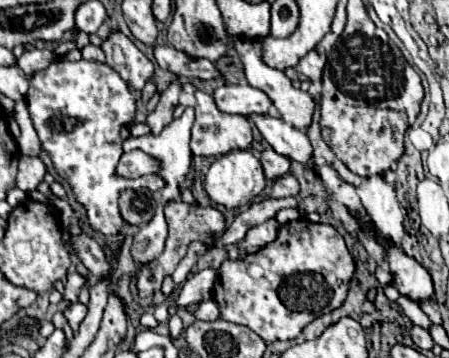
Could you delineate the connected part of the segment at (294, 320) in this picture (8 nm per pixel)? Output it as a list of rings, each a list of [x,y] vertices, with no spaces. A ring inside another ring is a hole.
[[[295,220],[295,222],[283,224],[279,228],[275,242],[269,242],[267,246],[263,246],[263,250],[257,250],[255,254],[245,254],[243,258],[235,258],[235,260],[225,258],[221,262],[221,266],[217,268],[213,300],[219,306],[221,318],[251,328],[265,342],[293,340],[319,314],[331,312],[343,304],[353,274],[355,274],[355,262],[349,256],[343,236],[333,226],[313,224],[307,220]],[[281,286],[285,286],[285,290],[289,290],[289,300],[283,300]],[[289,302],[299,304],[299,310],[291,310],[287,306]]]

